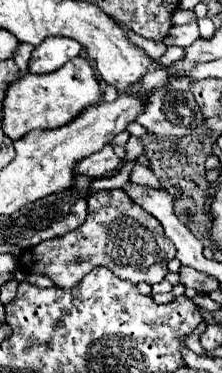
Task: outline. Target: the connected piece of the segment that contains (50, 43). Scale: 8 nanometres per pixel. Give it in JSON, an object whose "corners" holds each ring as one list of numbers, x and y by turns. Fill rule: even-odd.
{"corners":[[45,38,35,50,29,60,29,72,33,74,47,74,59,70,65,62,81,54,81,44,69,38]]}

